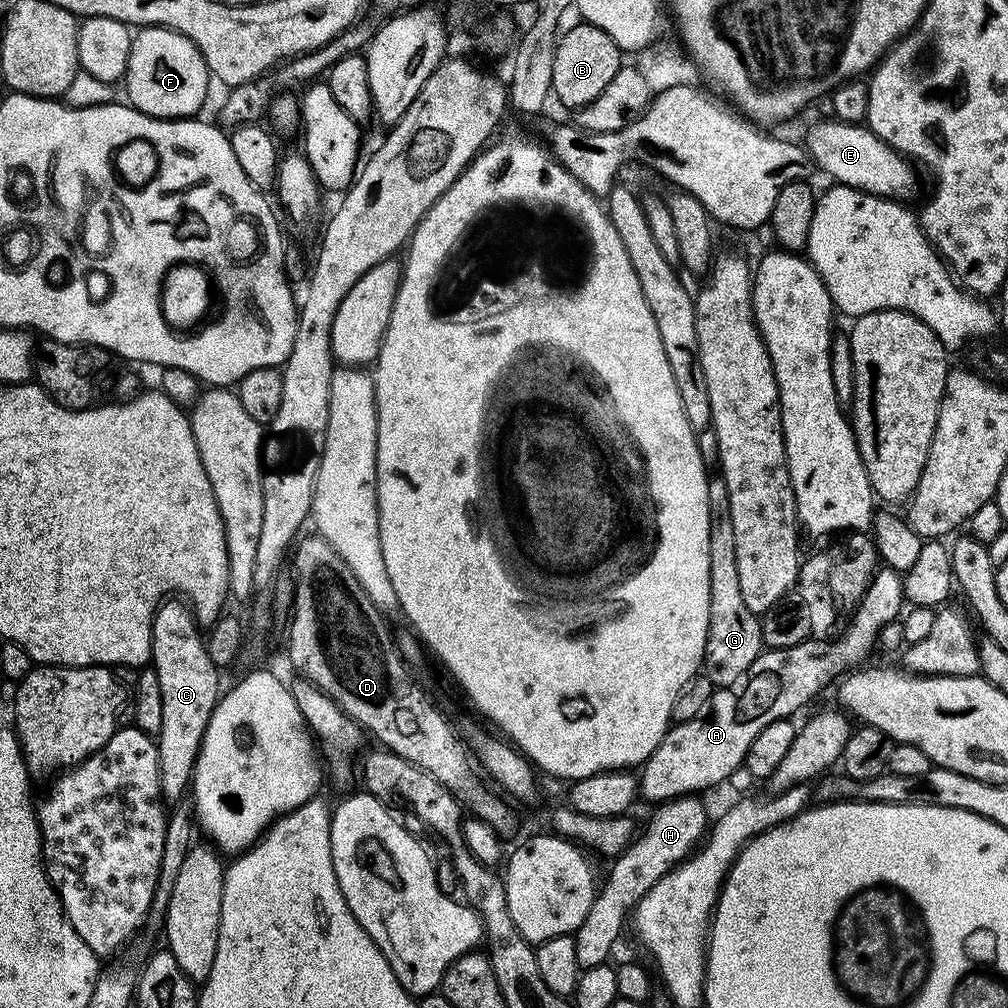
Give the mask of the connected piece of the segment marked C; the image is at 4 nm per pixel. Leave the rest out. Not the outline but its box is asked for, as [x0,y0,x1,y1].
[150,598,222,802]

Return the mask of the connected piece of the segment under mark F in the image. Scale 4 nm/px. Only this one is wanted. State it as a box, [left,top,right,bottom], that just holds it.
[126,28,210,120]

